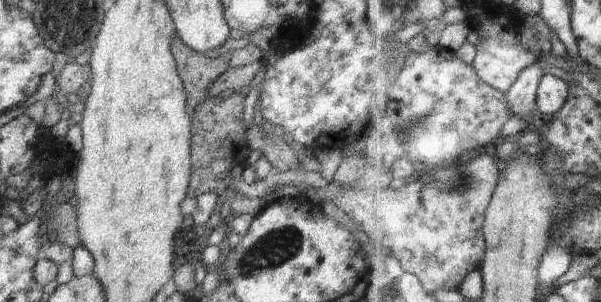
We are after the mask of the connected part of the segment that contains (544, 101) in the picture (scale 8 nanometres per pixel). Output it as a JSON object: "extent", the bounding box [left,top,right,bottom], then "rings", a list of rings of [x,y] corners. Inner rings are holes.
{"extent":[539,73,571,114],"rings":[[[547,73],[539,88],[539,110],[546,114],[559,113],[571,97],[571,84],[562,77]]]}

